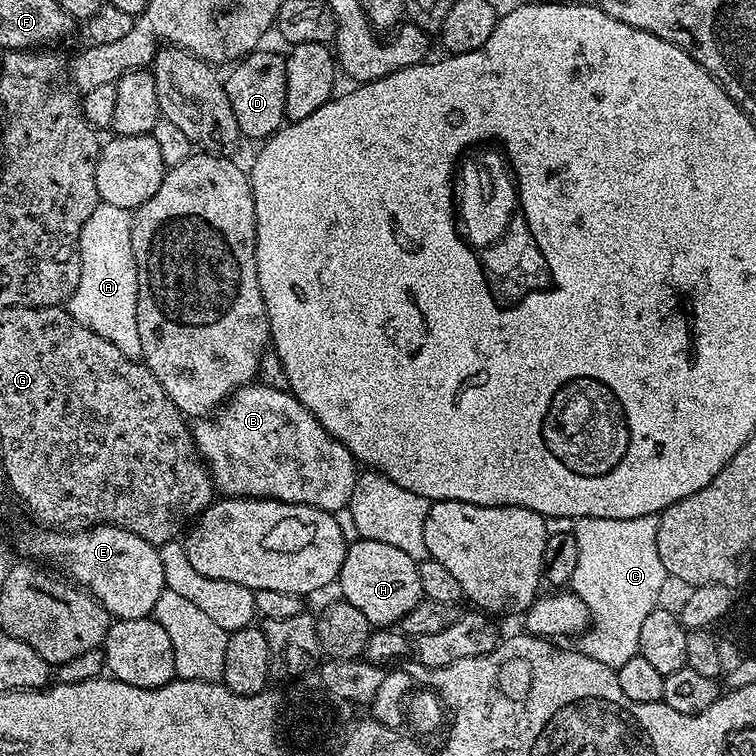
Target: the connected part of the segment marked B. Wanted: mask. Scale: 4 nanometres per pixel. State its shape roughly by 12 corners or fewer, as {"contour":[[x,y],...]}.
{"contour":[[253,382],[191,425],[212,483],[340,514],[358,461]]}

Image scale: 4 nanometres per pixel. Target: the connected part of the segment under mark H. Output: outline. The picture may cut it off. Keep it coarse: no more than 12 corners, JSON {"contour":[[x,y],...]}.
{"contour":[[353,539],[339,595],[373,626],[424,599],[418,561]]}

